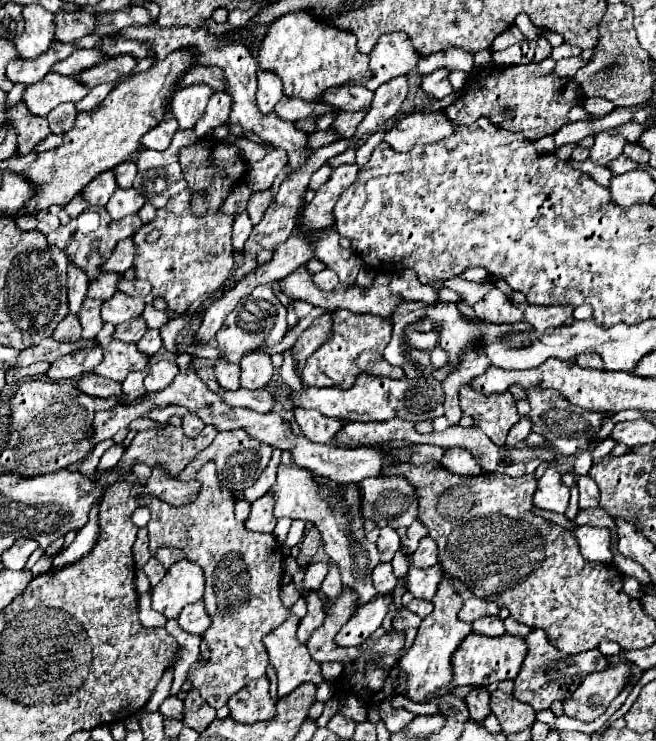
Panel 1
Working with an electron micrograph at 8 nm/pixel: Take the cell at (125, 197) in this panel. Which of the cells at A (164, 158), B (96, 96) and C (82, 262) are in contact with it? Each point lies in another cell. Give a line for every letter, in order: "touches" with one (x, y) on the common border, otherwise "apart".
A: touches (140, 194)
B: apart
C: touches (118, 219)

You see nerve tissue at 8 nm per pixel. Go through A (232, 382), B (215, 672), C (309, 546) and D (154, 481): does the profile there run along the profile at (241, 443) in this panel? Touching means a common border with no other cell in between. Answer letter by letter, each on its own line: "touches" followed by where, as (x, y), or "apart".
A: apart
B: touches (217, 474)
C: apart
D: touches (184, 480)

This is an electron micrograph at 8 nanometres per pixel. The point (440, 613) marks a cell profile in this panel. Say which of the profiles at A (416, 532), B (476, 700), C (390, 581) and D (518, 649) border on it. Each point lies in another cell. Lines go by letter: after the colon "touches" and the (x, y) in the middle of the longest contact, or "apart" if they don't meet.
A: apart
B: apart
C: apart
D: touches (452, 665)

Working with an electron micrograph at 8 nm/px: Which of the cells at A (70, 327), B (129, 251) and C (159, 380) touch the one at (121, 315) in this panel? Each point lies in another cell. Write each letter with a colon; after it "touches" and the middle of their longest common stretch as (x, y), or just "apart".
A: apart
B: apart
C: apart

